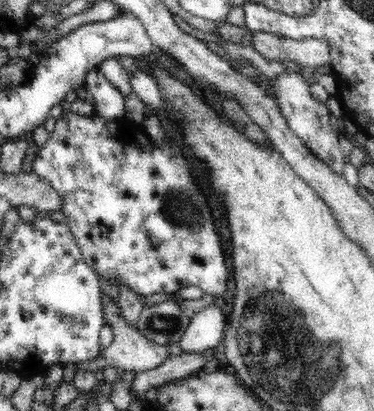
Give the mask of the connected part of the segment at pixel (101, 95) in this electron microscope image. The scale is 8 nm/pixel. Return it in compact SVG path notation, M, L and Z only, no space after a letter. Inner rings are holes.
M99 67L87 72L85 84L89 93L95 98L95 114L99 114L105 119L123 118L125 113L124 94L109 82Z

